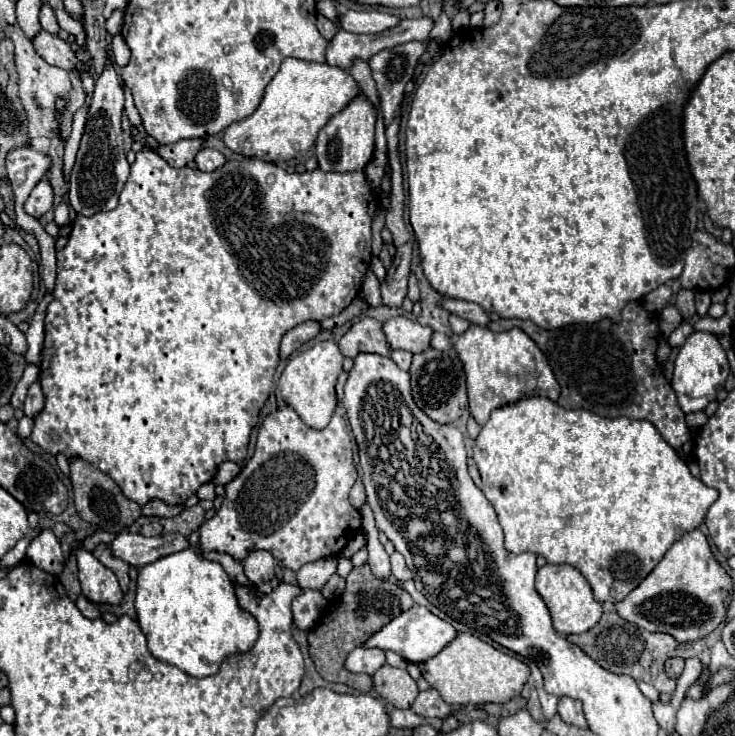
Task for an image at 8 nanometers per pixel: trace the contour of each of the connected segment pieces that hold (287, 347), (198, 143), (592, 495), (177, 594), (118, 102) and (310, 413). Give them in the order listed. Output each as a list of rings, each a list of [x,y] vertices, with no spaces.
[[[305,321],[305,323],[299,323],[295,329],[291,329],[289,333],[285,333],[281,341],[281,359],[287,359],[289,355],[293,355],[303,343],[313,339],[319,331],[321,331],[319,321]]]
[[[183,139],[173,145],[159,147],[157,153],[161,157],[165,157],[165,161],[169,161],[169,165],[185,167],[189,161],[195,159],[195,155],[199,153],[201,147],[203,147],[203,139]]]
[[[529,397],[519,403],[495,409],[475,441],[473,459],[475,459],[481,479],[483,479],[481,491],[485,493],[487,501],[493,505],[493,509],[499,517],[499,523],[505,531],[505,549],[511,553],[533,551],[535,555],[543,555],[549,563],[567,563],[567,565],[575,567],[589,581],[595,601],[599,601],[599,603],[623,601],[655,569],[655,565],[663,559],[663,555],[675,541],[679,541],[685,533],[697,529],[703,523],[707,509],[719,497],[717,489],[707,487],[701,479],[691,475],[687,463],[659,435],[659,431],[649,421],[631,419],[631,417],[607,419],[607,417],[601,417],[597,413],[583,411],[583,409],[563,409],[563,407],[555,405],[553,401],[549,401],[547,397]]]
[[[193,547],[139,569],[135,609],[151,655],[191,677],[215,675],[227,657],[249,653],[259,637],[257,621],[239,605],[231,577]]]
[[[107,61],[103,73],[95,81],[95,93],[89,105],[85,131],[77,151],[77,161],[69,175],[69,205],[77,215],[91,217],[95,213],[115,209],[119,203],[119,193],[129,179],[129,163],[125,159],[123,131],[121,131],[123,101],[125,99],[121,79],[115,73],[111,61]]]
[[[321,341],[315,347],[295,355],[279,379],[279,391],[283,401],[297,411],[297,415],[313,429],[325,429],[331,421],[331,415],[337,407],[337,395],[335,395],[335,383],[343,363],[343,355],[339,347],[333,341]]]

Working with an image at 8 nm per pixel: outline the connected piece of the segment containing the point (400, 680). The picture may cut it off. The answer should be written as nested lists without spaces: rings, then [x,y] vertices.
[[[383,665],[373,673],[373,687],[389,707],[397,709],[409,709],[419,693],[411,675],[405,669],[395,669],[391,665]]]

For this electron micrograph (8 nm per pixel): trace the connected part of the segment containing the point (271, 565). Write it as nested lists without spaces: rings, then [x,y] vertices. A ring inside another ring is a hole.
[[[269,551],[249,553],[249,557],[243,561],[243,567],[245,567],[245,575],[255,585],[271,581],[275,577],[275,559]]]

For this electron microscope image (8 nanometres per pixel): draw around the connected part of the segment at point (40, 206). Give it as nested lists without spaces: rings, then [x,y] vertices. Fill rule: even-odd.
[[[41,179],[25,201],[25,211],[31,217],[41,217],[53,207],[53,187],[47,179]]]

